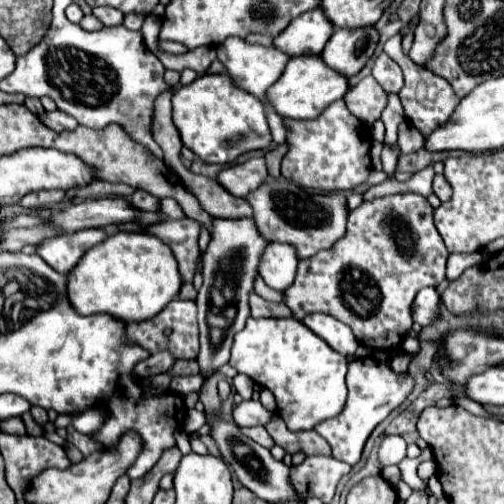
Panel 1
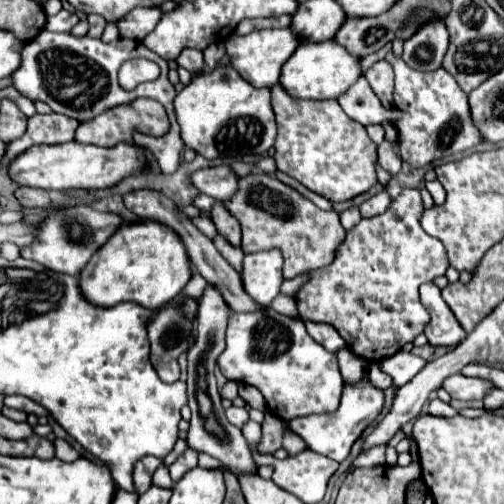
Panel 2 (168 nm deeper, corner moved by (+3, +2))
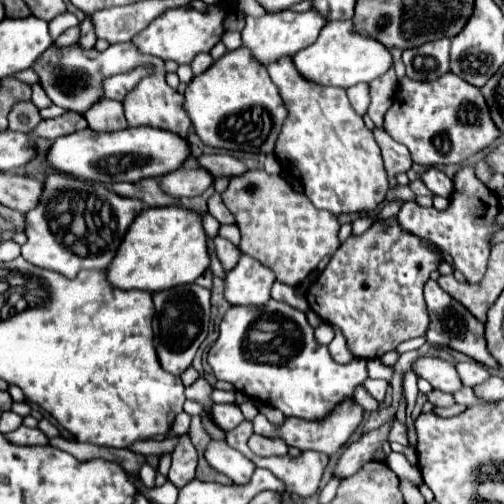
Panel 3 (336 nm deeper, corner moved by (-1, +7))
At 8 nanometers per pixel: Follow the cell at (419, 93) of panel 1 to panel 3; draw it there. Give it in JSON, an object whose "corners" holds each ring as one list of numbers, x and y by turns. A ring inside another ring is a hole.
{"corners":[[452,72,424,82,408,76,400,78,394,104,384,116,384,130,410,150,412,162,422,166,462,164,468,156,490,146,500,136,480,90]]}

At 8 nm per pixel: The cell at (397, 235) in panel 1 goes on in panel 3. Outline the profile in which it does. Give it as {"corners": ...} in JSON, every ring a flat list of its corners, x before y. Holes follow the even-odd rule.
{"corners":[[392,216,374,222,360,236,350,234,312,282,306,300,324,322,340,328,356,358,380,358,400,342,424,336,430,328,422,288,440,262,444,258,436,244,404,230,396,216]]}

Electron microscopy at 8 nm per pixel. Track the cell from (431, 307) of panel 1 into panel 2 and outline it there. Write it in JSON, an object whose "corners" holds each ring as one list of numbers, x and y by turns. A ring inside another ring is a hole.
{"corners":[[434,283,420,285,420,299,424,307,430,311,430,325,426,327,426,337,432,347,444,345,444,347,456,347,462,339,466,339,466,331,446,305,446,301,440,295,440,289]]}

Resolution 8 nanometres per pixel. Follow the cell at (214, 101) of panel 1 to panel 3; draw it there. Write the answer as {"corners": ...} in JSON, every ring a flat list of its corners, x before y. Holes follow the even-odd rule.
{"corners":[[244,48,226,52,206,72,194,76,184,92,184,108,206,146,254,154,268,154,274,150,274,142,286,120,286,108,282,108,282,98,266,66,254,64,250,52]]}

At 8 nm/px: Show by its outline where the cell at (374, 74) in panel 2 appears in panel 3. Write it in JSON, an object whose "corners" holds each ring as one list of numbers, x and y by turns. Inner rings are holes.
{"corners":[[390,68,384,76,378,76,376,80,370,82,372,104,370,104,368,116,374,120,374,124,376,124,378,128,382,128,382,124,384,124,384,114,386,114,386,110,392,106,394,92,396,92,396,84,398,84,398,78,396,78,396,74,394,74,394,68]]}

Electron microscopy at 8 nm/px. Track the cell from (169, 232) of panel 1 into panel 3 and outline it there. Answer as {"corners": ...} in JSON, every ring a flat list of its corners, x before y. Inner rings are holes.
{"corners":[[222,224,218,230,218,236,230,238,230,242,234,242,234,244,238,244,238,240,240,240,240,232,238,232,236,224]]}

